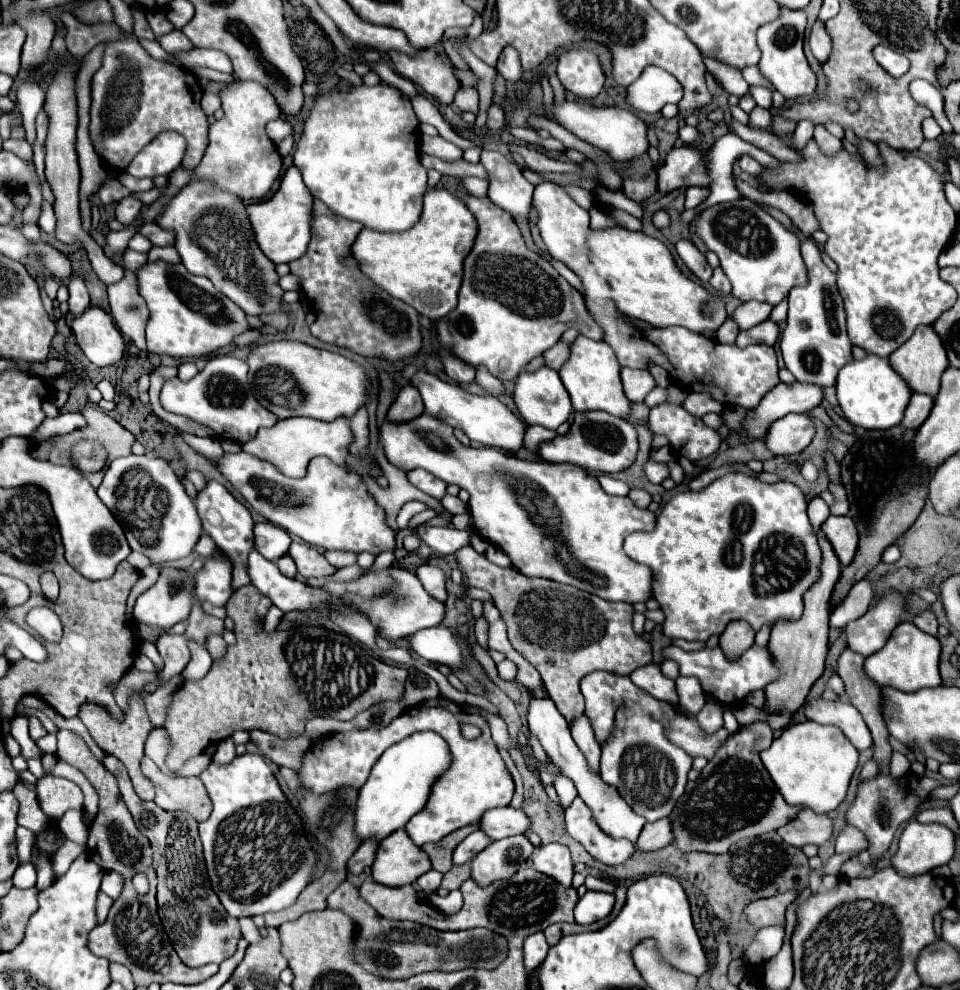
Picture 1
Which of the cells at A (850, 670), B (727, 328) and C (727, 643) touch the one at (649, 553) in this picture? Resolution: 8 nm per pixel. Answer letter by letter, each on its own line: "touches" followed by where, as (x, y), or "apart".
A: apart
B: apart
C: touches (743, 620)

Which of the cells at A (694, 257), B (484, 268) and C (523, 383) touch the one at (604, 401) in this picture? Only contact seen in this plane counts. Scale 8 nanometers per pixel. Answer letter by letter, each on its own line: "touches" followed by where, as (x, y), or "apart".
A: apart
B: touches (591, 338)
C: touches (566, 389)

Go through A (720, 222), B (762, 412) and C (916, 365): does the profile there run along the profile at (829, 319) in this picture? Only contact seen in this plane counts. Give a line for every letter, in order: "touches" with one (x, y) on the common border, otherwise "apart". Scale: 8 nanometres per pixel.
A: touches (804, 267)
B: touches (812, 383)
C: apart

